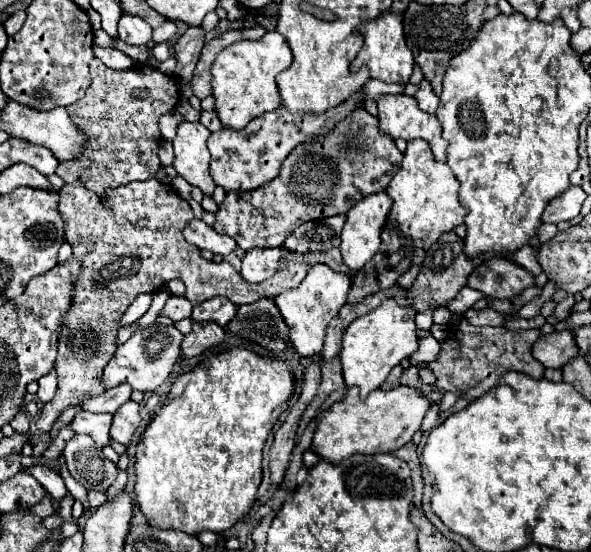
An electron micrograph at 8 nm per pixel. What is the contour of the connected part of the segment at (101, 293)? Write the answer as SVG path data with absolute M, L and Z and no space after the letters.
M156 178L146 180L146 182L130 182L130 184L122 184L120 188L112 190L108 194L108 202L110 202L110 208L104 208L102 202L96 196L92 196L92 192L88 192L82 184L64 184L60 188L58 210L64 220L64 234L66 234L68 244L72 246L74 256L80 260L82 270L74 282L72 304L64 316L64 324L62 324L60 336L58 336L58 360L56 360L58 390L56 390L56 396L48 404L44 404L44 408L38 416L38 422L36 422L36 426L42 434L50 432L56 418L68 406L72 406L76 400L80 400L80 396L98 396L100 392L104 392L104 388L100 388L100 372L104 370L104 366L108 364L112 354L116 352L114 342L116 342L116 334L118 334L118 320L138 294L154 294L160 290L160 286L164 288L172 278L178 278L186 284L186 290L190 290L192 304L200 304L200 302L210 300L214 296L226 296L236 306L242 306L242 304L252 304L260 298L274 298L286 290L298 288L314 264L326 264L334 272L350 274L350 270L344 268L344 264L342 264L342 256L340 256L338 248L332 248L326 252L306 252L304 254L306 258L294 258L294 252L290 252L282 246L280 248L282 256L288 260L286 268L278 270L272 278L268 278L260 284L250 284L240 276L240 272L234 272L234 268L228 262L214 264L210 260L204 260L200 256L200 250L184 240L182 230L194 218L194 212L192 212L190 204L174 192L172 186L158 182Z

